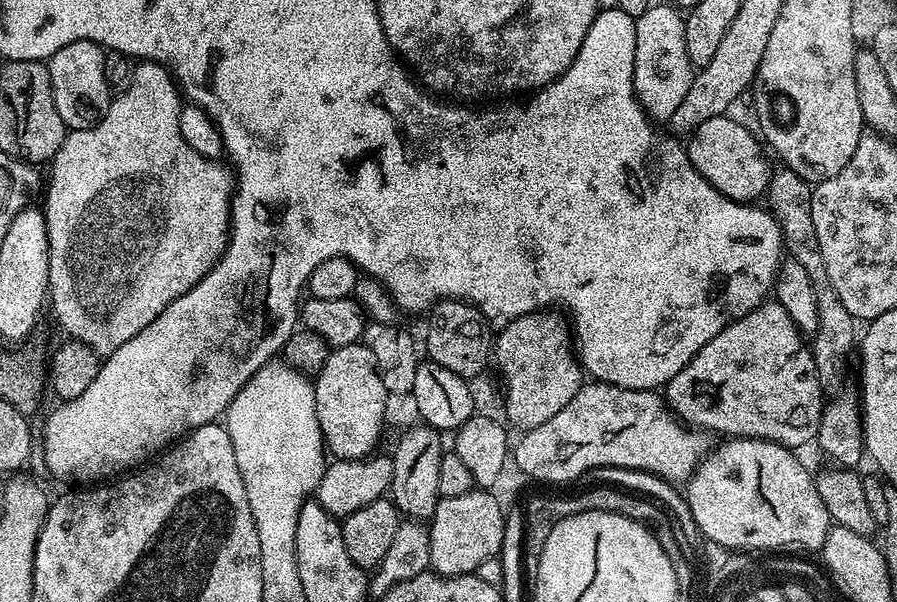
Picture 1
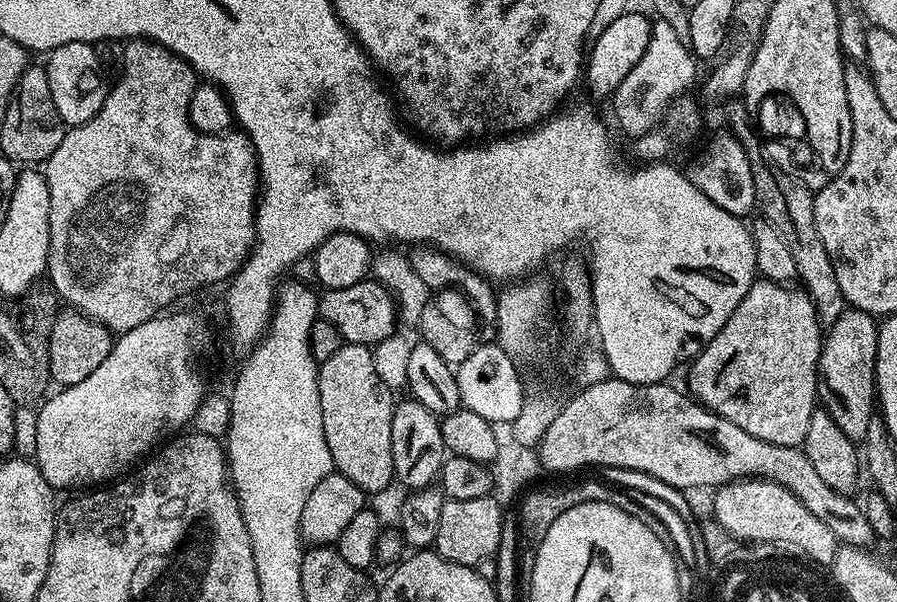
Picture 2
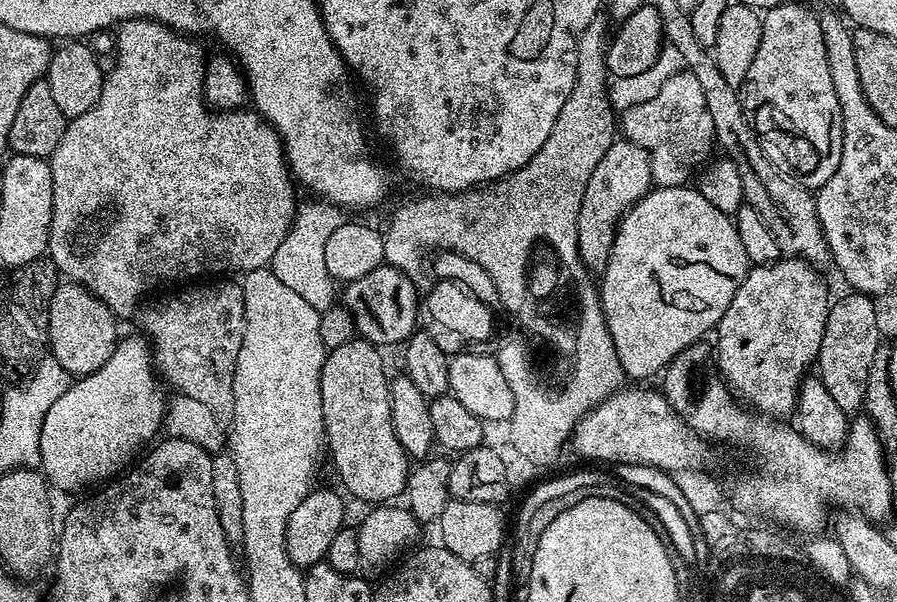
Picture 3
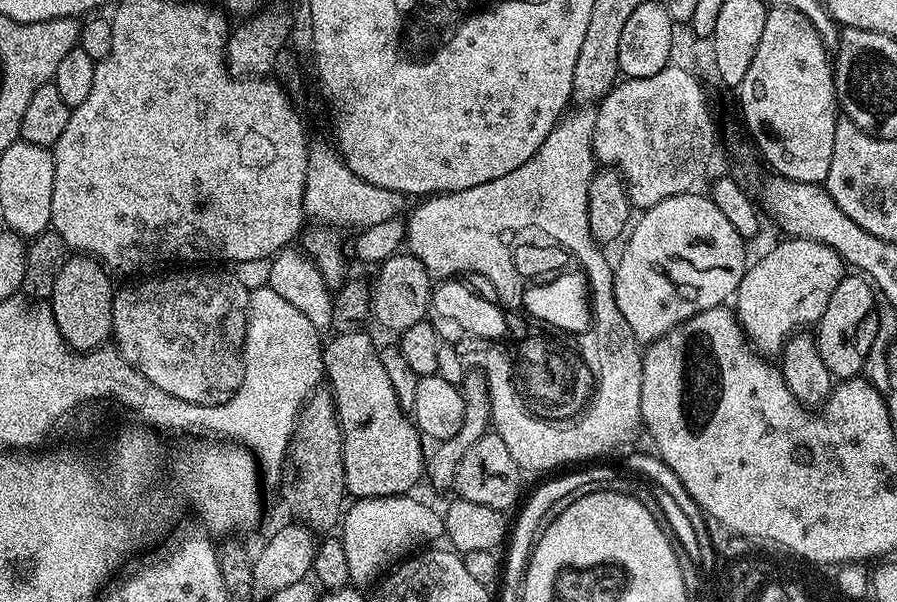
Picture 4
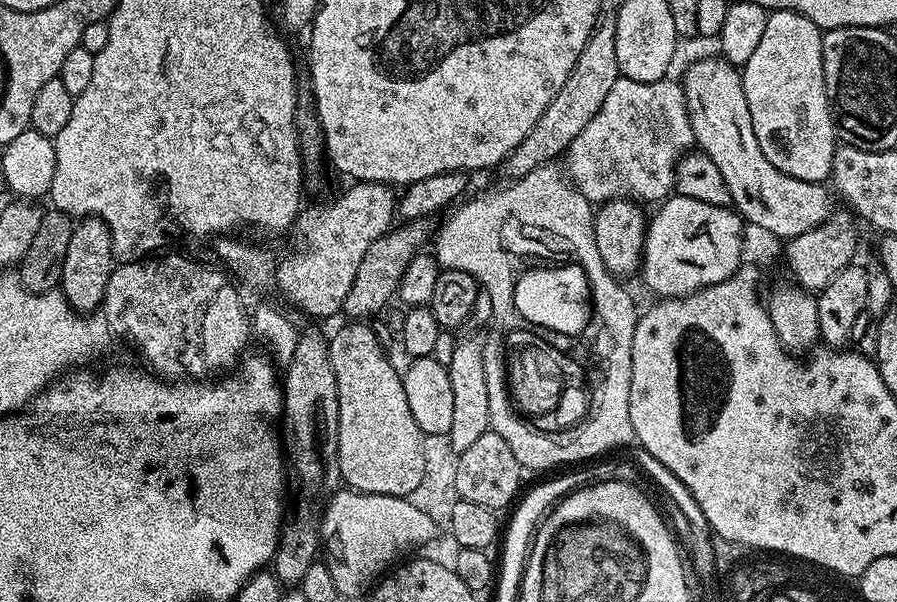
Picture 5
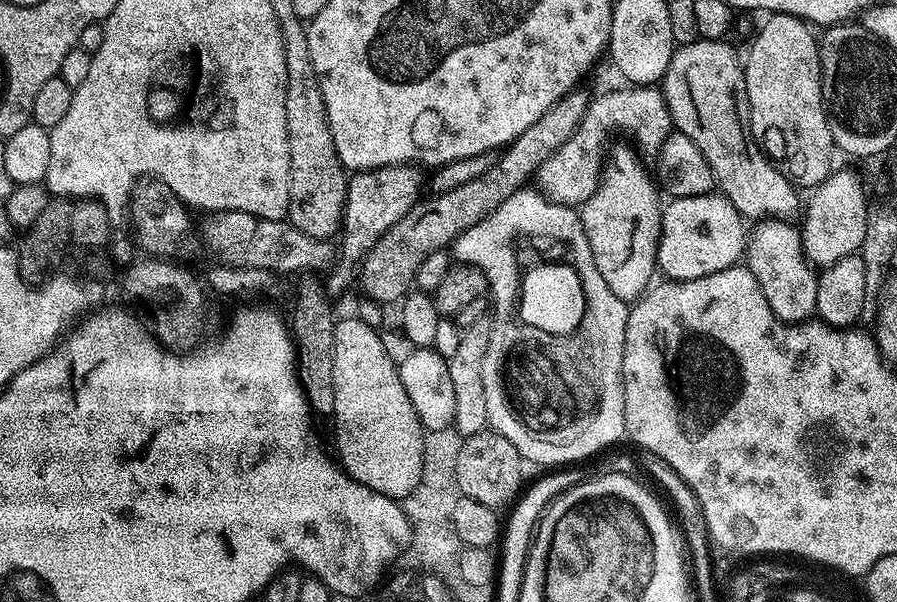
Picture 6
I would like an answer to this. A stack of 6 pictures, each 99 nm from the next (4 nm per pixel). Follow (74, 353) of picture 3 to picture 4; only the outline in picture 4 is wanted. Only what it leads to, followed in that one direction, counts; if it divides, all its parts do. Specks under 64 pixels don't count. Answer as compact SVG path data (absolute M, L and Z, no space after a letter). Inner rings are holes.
M83 254L69 255L62 270L58 270L58 278L54 278L50 297L54 322L58 322L62 338L75 352L90 352L109 343L112 336L111 306L114 293L111 279L113 277L108 269L96 257Z

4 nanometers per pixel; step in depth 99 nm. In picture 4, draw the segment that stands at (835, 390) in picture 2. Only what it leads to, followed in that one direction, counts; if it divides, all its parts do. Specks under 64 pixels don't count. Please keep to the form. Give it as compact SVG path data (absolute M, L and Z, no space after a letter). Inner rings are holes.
M845 274L838 286L834 286L834 294L830 294L826 310L822 310L820 323L815 325L814 335L818 354L822 354L826 370L830 370L830 374L837 381L850 380L861 375L864 352L861 345L856 345L856 339L860 336L860 327L863 326L864 319L867 316L869 319L873 315L872 292L874 296L873 285L863 275Z

